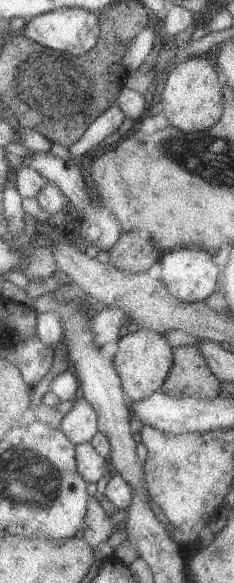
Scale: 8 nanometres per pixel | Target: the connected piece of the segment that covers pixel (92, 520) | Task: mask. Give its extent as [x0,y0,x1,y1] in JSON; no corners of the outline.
[82,497,114,548]

